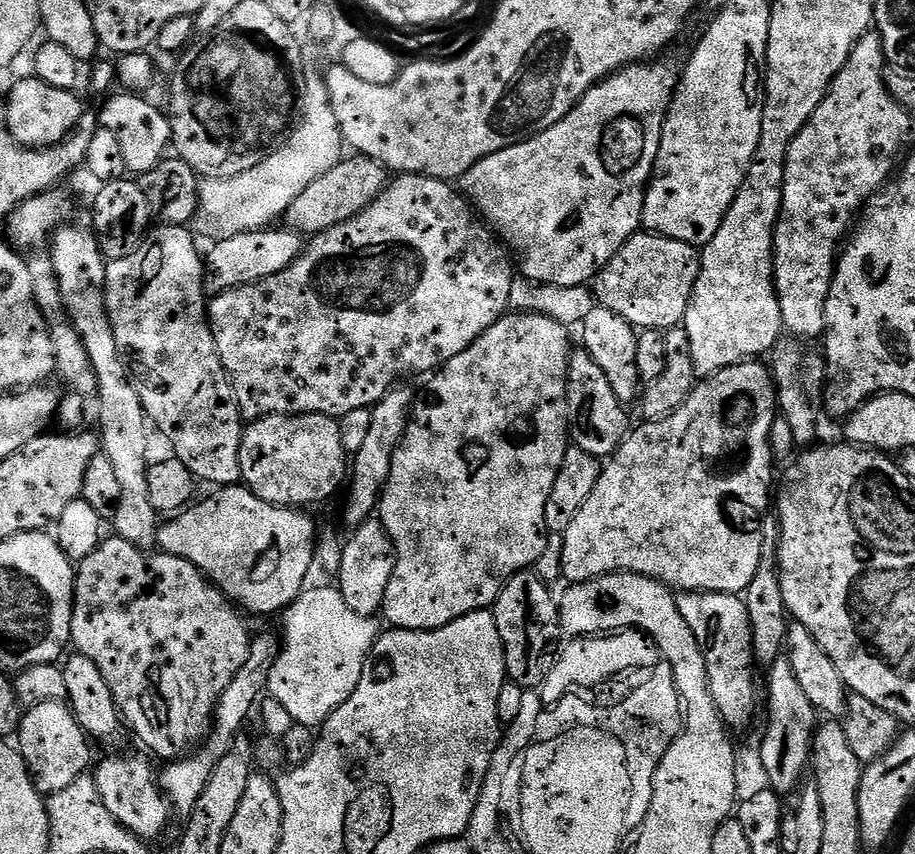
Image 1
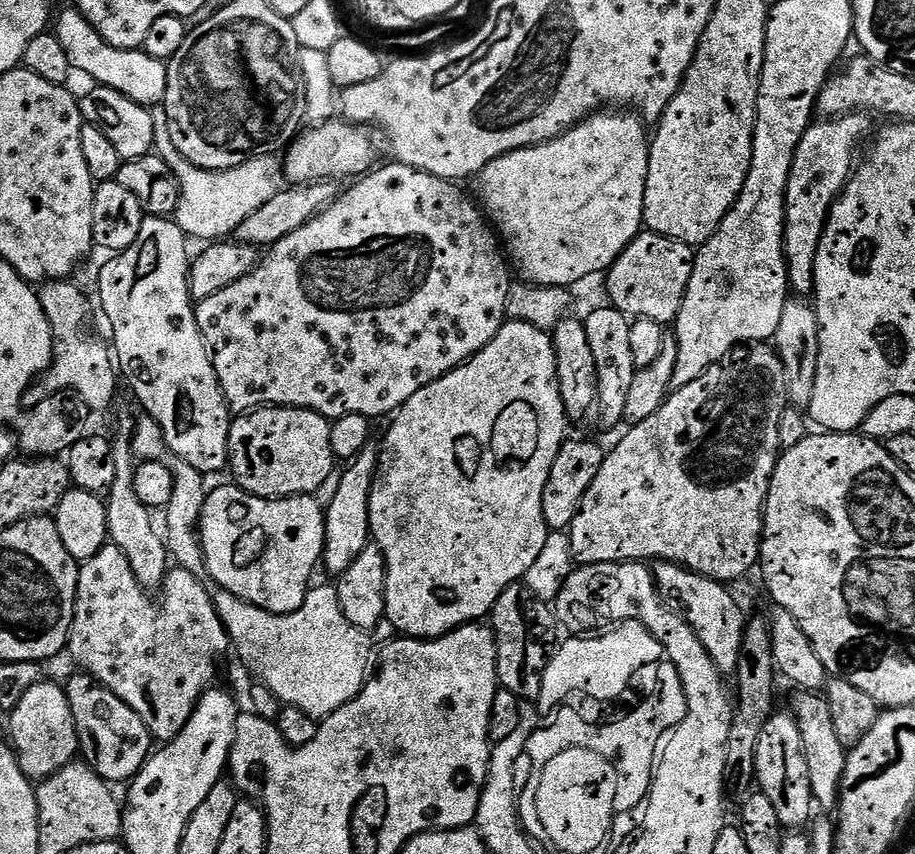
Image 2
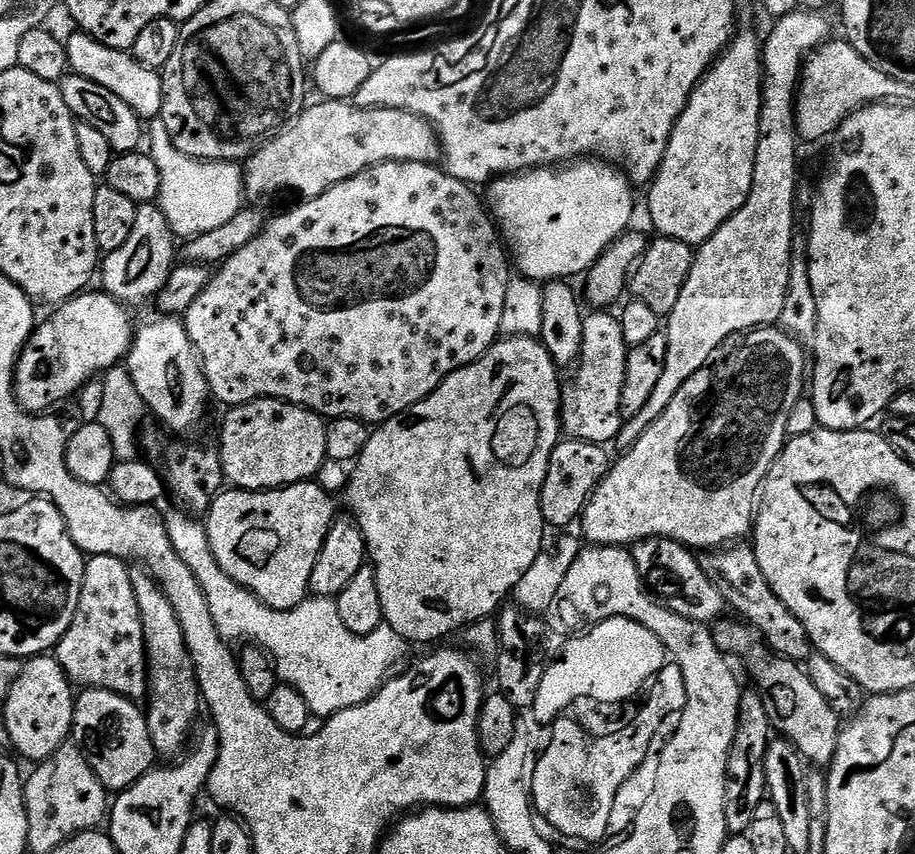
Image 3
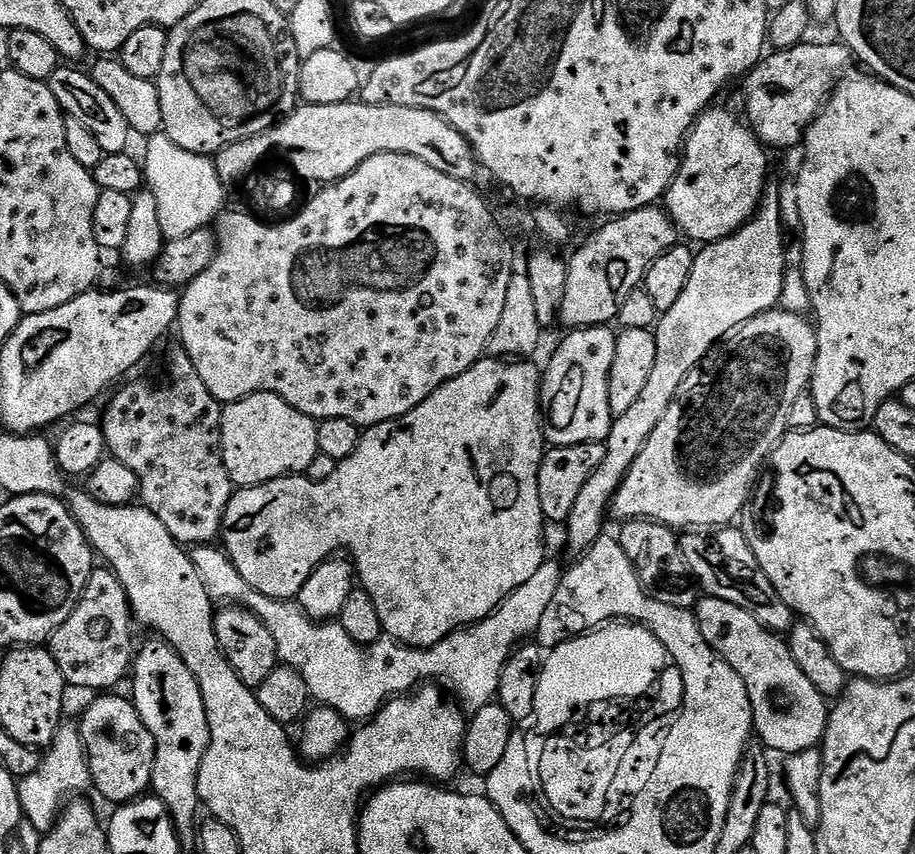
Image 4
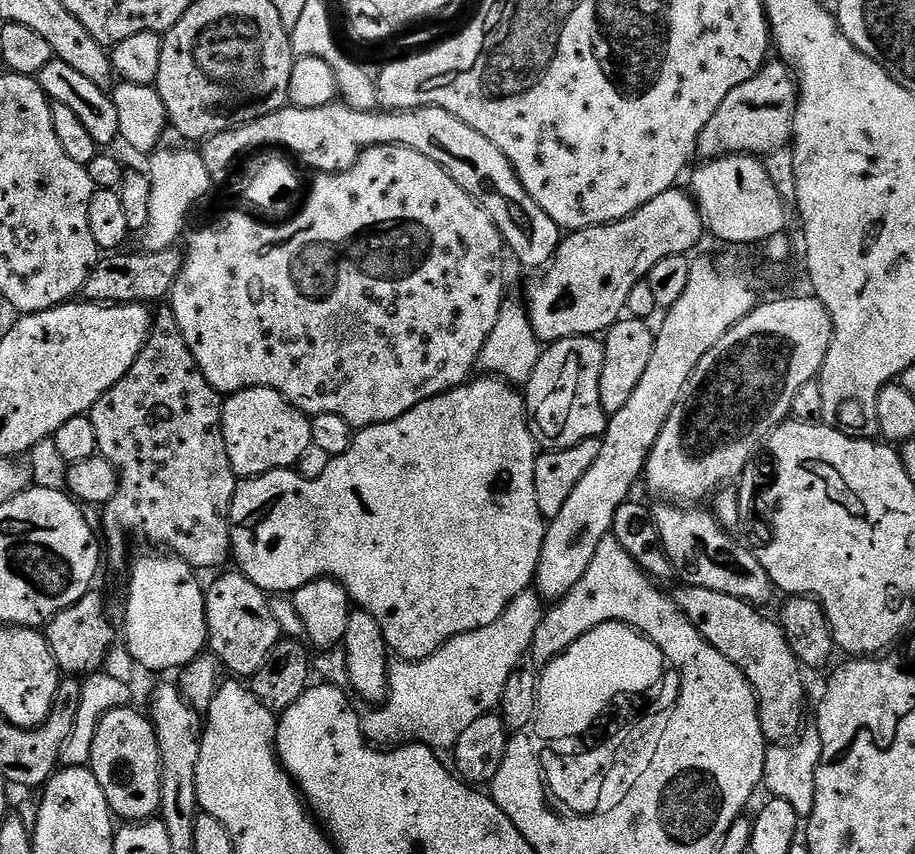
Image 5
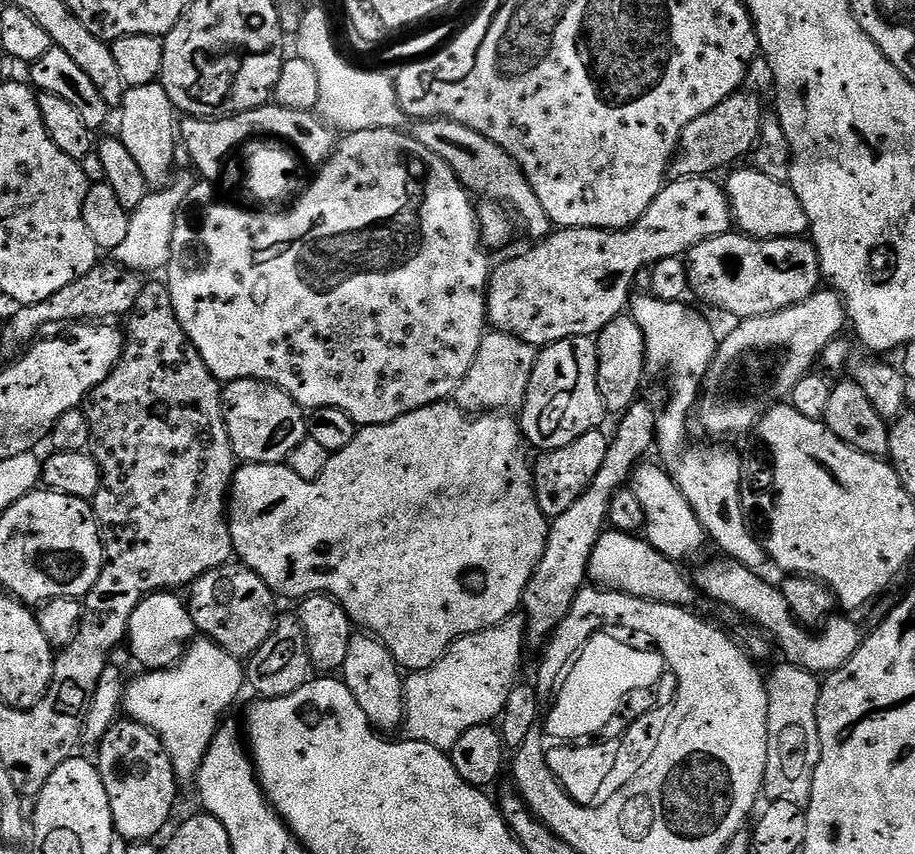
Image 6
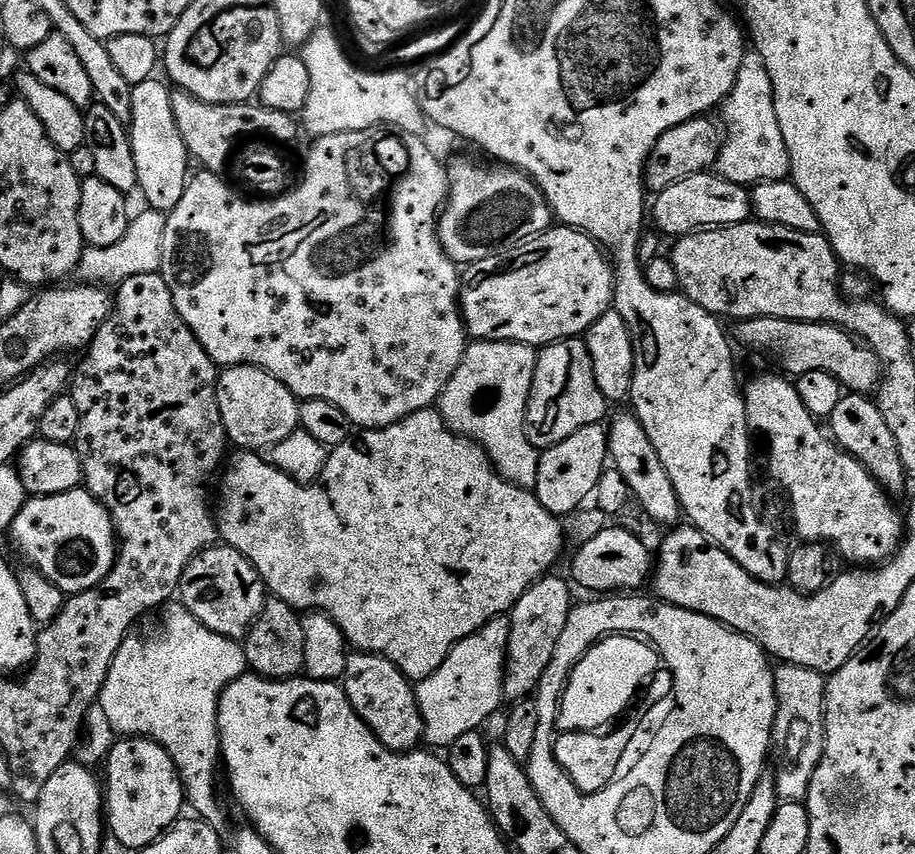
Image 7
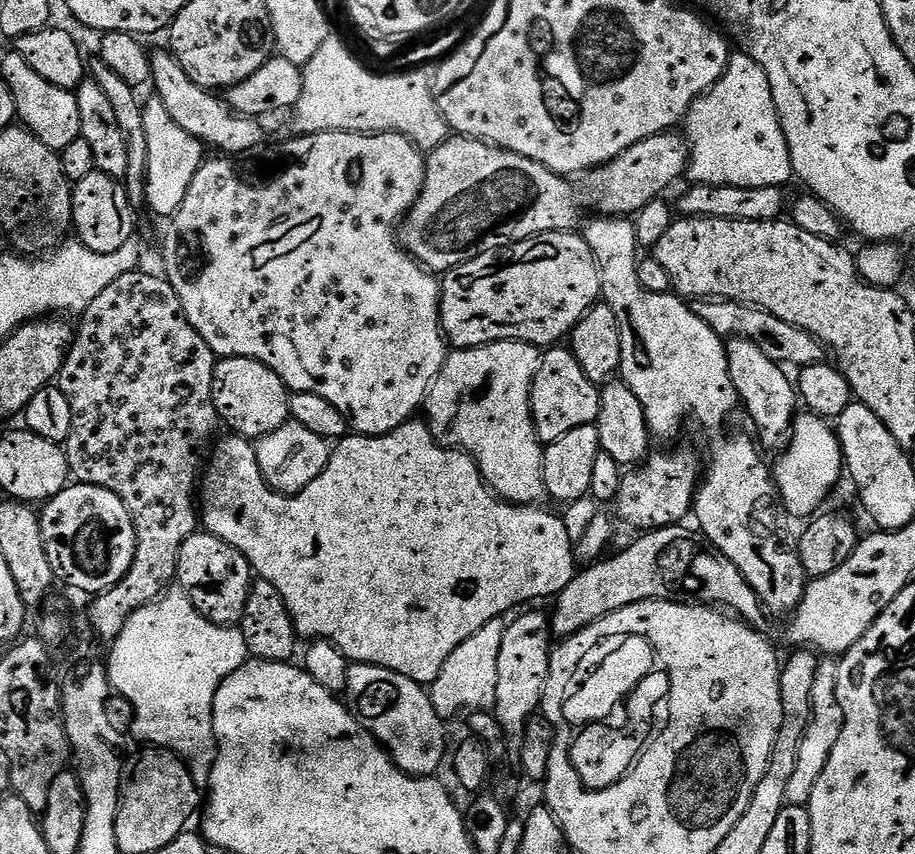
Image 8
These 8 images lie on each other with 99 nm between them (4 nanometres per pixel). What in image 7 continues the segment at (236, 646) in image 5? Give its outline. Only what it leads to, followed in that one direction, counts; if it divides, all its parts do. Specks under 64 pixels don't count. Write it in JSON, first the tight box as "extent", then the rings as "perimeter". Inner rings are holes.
{"extent":[178,546,268,641],"perimeter":[[[213,546],[188,563],[180,579],[178,596],[184,608],[208,629],[241,641],[264,609],[268,591],[254,565],[242,553],[227,546]]]}

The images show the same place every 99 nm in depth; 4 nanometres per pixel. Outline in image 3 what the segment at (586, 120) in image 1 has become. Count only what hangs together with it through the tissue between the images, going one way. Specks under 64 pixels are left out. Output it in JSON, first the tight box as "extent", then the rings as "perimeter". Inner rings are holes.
{"extent":[486,158,636,282],"perimeter":[[[580,158],[575,162],[569,162],[563,166],[546,167],[546,168],[529,168],[527,172],[517,172],[510,176],[499,177],[487,185],[488,200],[486,196],[486,208],[490,213],[501,237],[503,243],[510,249],[510,260],[513,265],[518,267],[519,275],[537,282],[564,282],[568,276],[583,277],[588,269],[592,268],[602,253],[607,250],[610,245],[617,240],[618,237],[629,231],[632,220],[632,211],[636,208],[636,200],[632,197],[634,191],[633,185],[627,176],[615,163],[605,162],[599,158]]]}

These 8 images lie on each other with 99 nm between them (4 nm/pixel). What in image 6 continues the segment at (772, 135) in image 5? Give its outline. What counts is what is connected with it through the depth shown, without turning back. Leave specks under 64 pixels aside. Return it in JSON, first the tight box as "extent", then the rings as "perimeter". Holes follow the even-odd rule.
{"extent":[670,90,766,180],"perimeter":[[[741,90],[726,98],[726,102],[718,102],[714,110],[702,114],[702,118],[694,118],[686,130],[682,130],[680,146],[670,165],[672,180],[681,180],[691,176],[711,177],[719,168],[731,169],[744,155],[755,149],[760,139],[760,129],[764,127],[766,113],[756,96],[747,96]]]}

